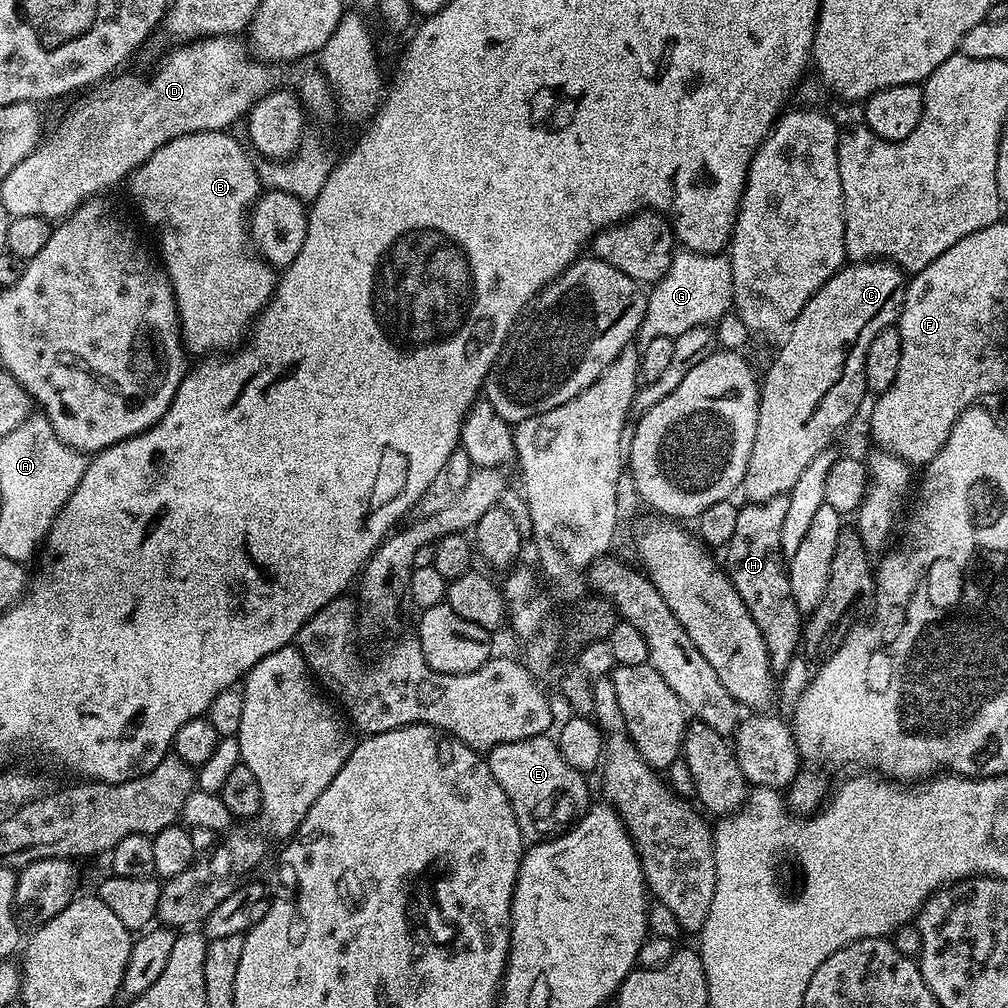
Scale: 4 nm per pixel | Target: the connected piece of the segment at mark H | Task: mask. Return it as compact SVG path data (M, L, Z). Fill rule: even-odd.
M787 495L770 498L761 504L745 503L740 508L738 522L728 547L723 549L722 552L723 567L727 571L734 590L738 590L738 598L742 598L742 602L746 602L746 610L750 610L750 618L754 618L754 622L766 642L768 661L773 673L776 674L786 671L791 666L792 659L795 658L796 652L798 656L798 649L802 644L802 614L794 602L794 594L790 590L790 578L788 577L786 561L784 555L780 552L782 525L788 513L789 503L790 498Z

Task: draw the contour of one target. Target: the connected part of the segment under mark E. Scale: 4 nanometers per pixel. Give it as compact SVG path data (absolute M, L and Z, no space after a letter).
M551 735L499 744L487 753L486 759L490 774L494 774L498 786L502 786L525 838L540 838L567 829L590 807L585 773L574 770L574 766L562 758L560 747Z

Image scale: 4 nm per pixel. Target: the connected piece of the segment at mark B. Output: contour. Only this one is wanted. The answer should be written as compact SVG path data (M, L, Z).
M228 130L223 132L191 132L185 136L174 138L169 144L161 146L150 159L138 165L127 181L127 184L129 183L128 192L132 195L132 200L136 203L141 218L156 231L156 240L160 243L161 257L159 256L159 259L162 261L164 273L168 275L168 281L172 284L172 293L176 299L176 317L180 319L182 343L191 355L193 352L193 357L196 358L203 358L209 354L224 354L235 349L247 337L256 317L272 299L278 279L277 269L273 268L263 256L259 255L257 249L250 243L250 213L253 204L261 195L262 185L249 149L243 143L240 145L231 136L232 134Z

